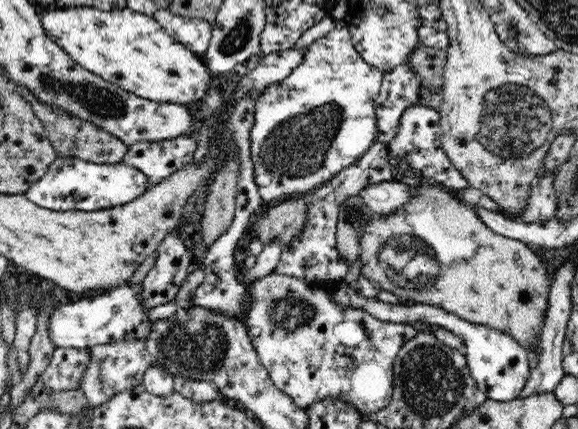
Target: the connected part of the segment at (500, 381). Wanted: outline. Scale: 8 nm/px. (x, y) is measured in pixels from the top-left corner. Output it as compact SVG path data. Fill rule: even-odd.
M340 281L340 284L331 292L331 297L342 306L361 308L368 314L382 322L428 322L452 331L462 339L465 357L472 378L477 382L477 387L487 394L490 400L506 402L514 400L520 394L521 388L526 384L530 374L528 367L528 352L521 344L518 344L509 334L504 334L495 328L488 328L483 324L472 324L467 320L458 318L443 308L428 304L398 303L390 304L377 298L366 298L350 285Z

